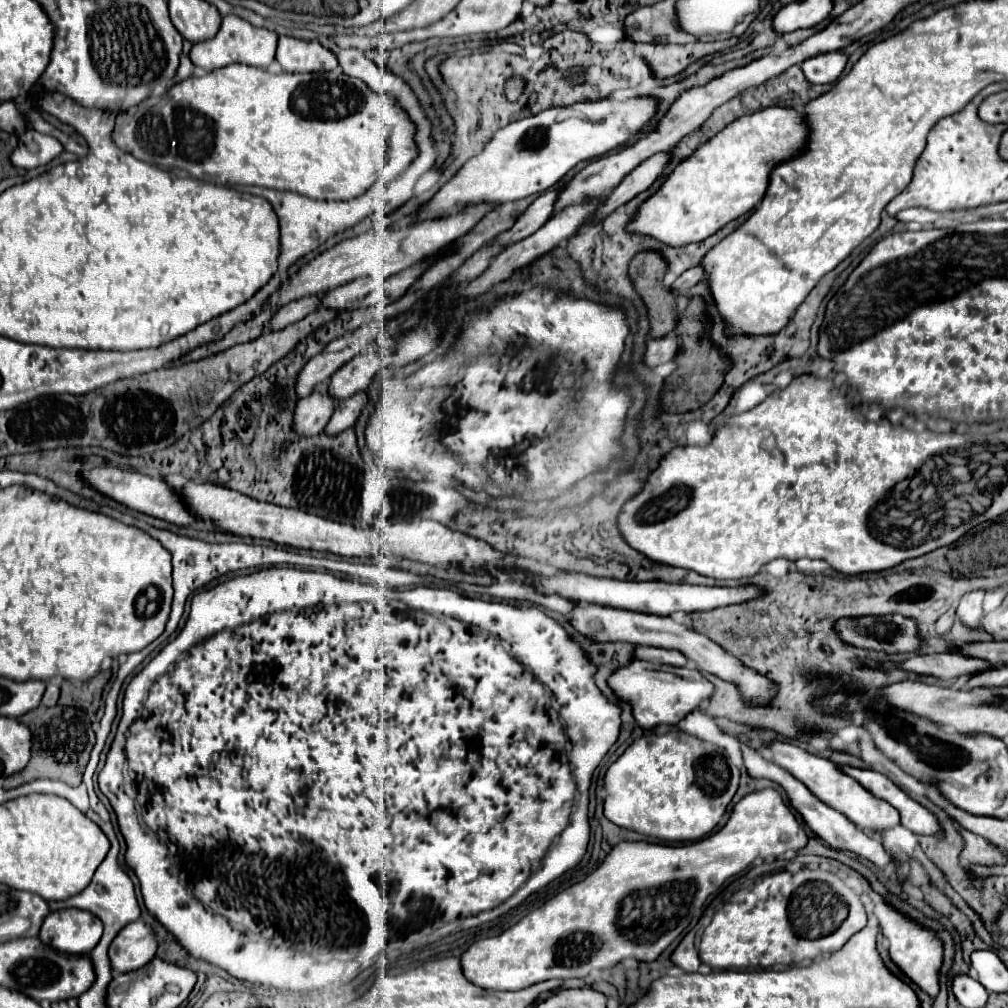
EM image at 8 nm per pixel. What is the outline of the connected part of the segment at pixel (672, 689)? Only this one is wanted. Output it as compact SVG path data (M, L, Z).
M637 659L613 671L607 679L607 685L619 701L631 705L633 717L643 729L653 729L659 723L677 725L687 713L691 713L703 701L707 701L707 697L711 697L711 683L697 669L671 665L661 665L659 669L655 669L647 661Z

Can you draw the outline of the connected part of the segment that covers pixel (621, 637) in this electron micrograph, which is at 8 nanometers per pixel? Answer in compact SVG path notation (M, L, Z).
M579 603L573 605L569 613L569 623L577 633L583 637L589 637L591 641L625 641L633 645L653 645L653 647L663 647L663 649L677 649L681 651L687 659L695 661L701 671L713 673L717 677L723 677L725 681L735 681L741 687L743 697L753 703L753 705L765 705L773 699L775 695L775 685L769 683L763 675L747 669L731 653L721 649L717 643L707 639L705 635L673 621L671 617L661 617L661 615L651 615L651 613L639 613L639 611L629 611L629 609L615 609L615 607L605 607L597 603Z

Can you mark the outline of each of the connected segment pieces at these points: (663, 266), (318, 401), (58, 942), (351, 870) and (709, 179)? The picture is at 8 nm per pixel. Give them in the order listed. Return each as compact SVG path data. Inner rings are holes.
M641 251L629 265L629 277L649 305L651 337L661 337L677 327L677 315L673 315L675 293L663 285L667 273L667 261L657 251Z
M319 387L311 397L297 401L295 415L293 415L293 429L299 437L313 437L323 431L323 425L331 419L335 405L323 397L323 387Z
M61 909L45 917L39 939L61 953L85 955L89 953L103 933L103 925L91 913L81 909Z
M271 567L271 569L261 569L261 571L257 571L257 573L251 573L251 575L243 575L243 577L235 577L235 579L231 579L231 581L227 581L227 583L221 583L221 585L217 585L217 587L213 587L213 589L207 589L207 591L199 591L199 593L197 593L197 595L193 595L193 599L191 599L191 613L189 613L189 619L187 619L187 623L185 623L185 627L183 627L183 629L181 629L181 633L179 633L179 635L177 635L177 637L175 637L175 639L173 639L173 641L171 641L171 643L169 643L169 645L165 645L165 647L163 647L163 649L161 649L161 653L159 653L159 655L157 655L157 657L153 657L153 659L151 659L151 661L149 661L149 663L147 663L147 665L145 665L145 669L143 669L143 671L141 671L141 673L137 673L137 675L135 675L135 677L133 677L133 679L131 679L131 683L129 683L129 685L127 685L127 689L125 689L125 699L123 699L123 715L122 715L122 717L121 717L121 720L120 720L120 723L119 723L119 725L118 725L118 728L117 728L117 733L116 733L116 735L115 735L115 739L114 739L114 740L113 740L113 742L112 742L112 744L111 744L111 747L110 747L110 749L109 749L109 753L107 753L107 763L105 763L105 767L103 767L103 771L101 771L101 773L99 773L99 789L101 789L101 793L103 793L103 795L105 795L105 797L107 797L107 799L109 799L109 803L111 803L111 807L113 807L113 811L115 811L115 815L117 815L117 823L119 823L119 829L121 829L121 833L123 833L123 837L125 837L125 843L127 843L127 853L125 853L125 863L127 863L127 867L131 867L131 869L133 869L133 871L135 871L135 875L137 875L137 879L139 879L139 883L141 883L141 895L143 895L143 903L145 903L145 907L147 907L147 911L149 911L149 913L151 913L151 915L153 915L153 917L155 917L155 919L157 919L157 921L159 921L159 923L161 923L161 925L163 925L163 927L165 927L165 929L167 929L167 931L169 931L169 933L171 933L171 935L173 935L173 937L175 937L175 941L177 941L177 943L179 943L179 945L181 945L181 947L183 947L183 949L185 949L185 951L187 951L187 953L189 953L189 955L191 955L191 957L195 957L195 959L201 959L201 961L207 961L207 963L211 963L211 965L215 965L215 967L219 967L219 969L225 969L225 971L227 971L227 973L229 973L229 975L231 975L231 977L235 977L235 979L241 979L241 981L249 981L249 983L259 983L259 985L271 985L271 987L275 987L275 989L289 989L289 991L311 991L311 989L321 989L321 987L325 987L325 981L335 981L335 979L337 979L337 977L339 977L339 975L341 975L341 973L343 973L343 971L345 971L345 969L341 969L341 971L339 971L339 967L337 967L337 963L341 963L341 965L343 965L343 967L345 967L345 963L351 963L351 961L353 961L353 959L355 959L355 957L359 957L359 889L347 889L347 885L359 885L359 881L367 881L367 877L371 877L371 881L379 881L379 885L381 885L381 893L383 893L383 899L385 899L385 903L387 903L387 917L389 917L389 911L391 911L391 909L397 909L397 911L399 911L399 909L401 909L401 917L403 917L403 919L411 919L411 933L413 933L413 935L417 935L417 941L419 941L419 943L421 943L421 941L423 941L423 939L425 939L425 937L429 937L429 935L431 935L431 933L433 933L433 931L437 931L437 929L441 929L441 927L443 927L443 925L445 925L445 923L449 923L449 921L457 921L457 919L459 919L459 917L469 917L469 915L475 915L475 913L479 913L479 925L480 925L480 924L483 924L483 923L487 923L487 922L490 922L490 921L492 921L492 920L494 920L494 919L496 919L496 918L498 918L498 917L499 917L499 916L501 916L501 915L503 915L503 914L505 914L505 913L507 913L507 912L508 912L508 911L510 911L510 910L511 910L511 909L513 909L513 908L515 908L515 907L517 907L517 906L518 906L518 905L519 905L519 904L521 904L521 903L522 903L522 902L523 902L523 901L524 901L524 900L525 900L525 899L526 899L526 898L527 898L527 897L528 897L528 896L529 896L529 895L531 895L531 894L532 894L532 893L535 893L535 891L539 891L539 890L538 890L538 889L541 889L541 887L545 887L545 885L547 885L547 883L549 883L549 881L553 881L553 879L555 879L555 877L559 877L559 875L561 875L561 873L565 873L565 871L567 871L567 869L571 869L571 867L575 867L575 865L577 865L577 863L579 863L579 861L581 861L581 859L583 859L583 855L585 855L585 851L587 851L587 843L589 843L589 821L587 821L587 805L589 805L589 783L591 783L591 775L593 775L593 771L595 771L595 769L597 769L597 765L599 765L599 763L601 763L601 759L603 759L603 757L605 757L605 753L607 753L607 751L609 751L609 747L611 747L611 745L613 745L613 743L615 743L615 741L617 741L617 735L619 735L619 727L621 727L621 717L619 717L619 707L617 707L617 705L609 705L609 703L607 703L607 699L603 699L603 695L601 695L601 693L599 693L599 689L597 689L597 685L595 685L595 681L593 681L593 673L595 673L595 665L593 665L593 663L591 663L591 661L589 661L589 659L587 659L587 655L585 655L585 651L583 651L583 649L581 649L581 647L579 647L579 645L577 645L577 643L575 643L575 641L573 641L573 639L571 639L571 637L569 637L569 635L567 635L567 633L565 633L565 631L563 631L563 627L561 627L561 625L559 625L559 623L557 623L557 621L553 621L553 619L551 619L551 617L547 617L547 615L545 615L545 613L541 613L541 611L539 611L539 609L515 609L515 607L509 607L509 605L501 605L501 603L489 603L489 601L481 601L481 599L469 599L469 597L463 597L463 595L459 595L459 593L455 593L455 591L451 591L451 589L433 589L433 587L417 587L417 589L409 589L409 591L405 591L405 593L399 593L399 597L397 597L397 591L389 591L389 589L385 589L385 587L371 587L371 585L359 585L359 583L351 583L351 581L343 581L343 579L337 579L337 577L333 577L333 575L331 575L331 573L321 573L321 571L303 571L303 569L293 569L293 567L283 567L283 569L277 569L277 567ZM567 739L569 739L569 741L571 741L571 765L569 765L569 757L567 757ZM127 745L129 745L129 753L131 753L131 759L129 759L129 761L131 761L131 763L129 763L129 765L131 765L131 767L133 767L133 769L131 769L131 773L133 773L133 791L135 791L135 797L133 797L133 795L129 795L129 793L127 793L127 791L125 791L125 787L123 787L123 765L125 765L125 753L127 753ZM557 835L559 835L559 843L557 843L557 847L555 847L555 851L551 851L551 849L549 849L549 845L551 845L551 841L553 841L553 839L555 839L555 837L557 837ZM345 931L347 931L347 961L337 961L337 963L331 963L331 961L335 961L335 959L339 959L339 955L341 955L341 953L343 953L343 951L345 951Z
M767 107L759 113L739 117L739 121L727 125L723 133L715 135L703 149L675 167L661 189L641 205L635 219L629 223L629 231L651 235L671 247L707 239L757 207L767 191L769 175L775 165L797 157L797 153L805 149L809 137L807 129L803 111L797 109Z

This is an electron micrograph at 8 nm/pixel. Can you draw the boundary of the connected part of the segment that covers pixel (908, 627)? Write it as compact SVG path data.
M893 615L885 619L839 619L835 627L843 641L865 649L881 649L887 653L911 653L919 647L915 621L903 615Z

